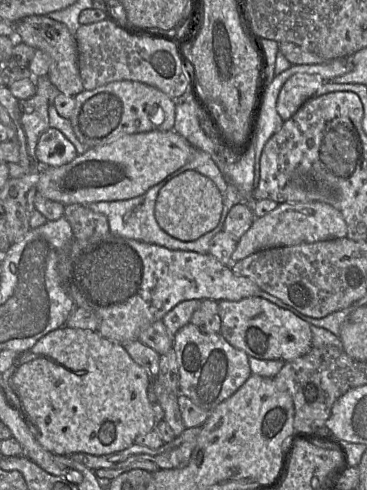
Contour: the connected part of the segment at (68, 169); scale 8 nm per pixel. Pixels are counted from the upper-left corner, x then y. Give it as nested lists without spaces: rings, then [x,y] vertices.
[[[173,129],[127,134],[111,143],[89,148],[65,165],[42,168],[36,185],[37,193],[65,206],[88,206],[101,201],[134,198],[185,165],[193,155],[193,148]]]

